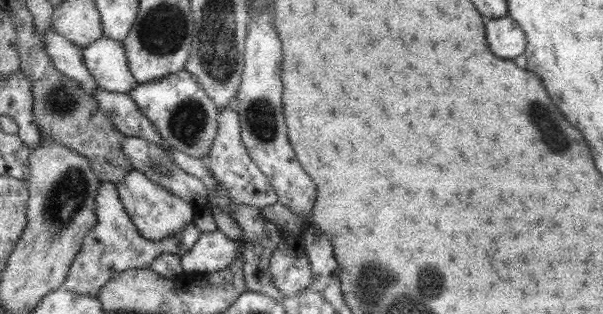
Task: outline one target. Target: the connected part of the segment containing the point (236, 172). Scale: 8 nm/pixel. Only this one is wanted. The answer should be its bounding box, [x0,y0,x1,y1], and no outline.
[207,106,279,210]

